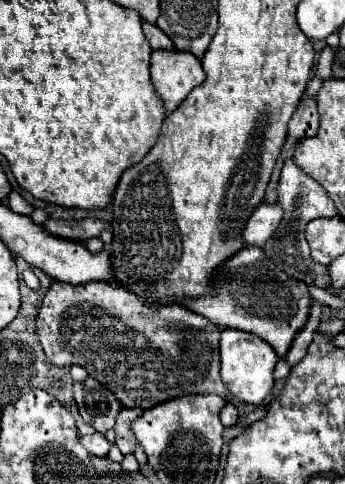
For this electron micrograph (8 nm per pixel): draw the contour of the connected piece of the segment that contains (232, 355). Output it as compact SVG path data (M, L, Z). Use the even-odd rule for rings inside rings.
M221 329L221 381L233 395L233 399L241 403L259 405L269 391L273 389L273 369L279 361L277 353L269 343L259 339L253 333L237 331L237 329Z

